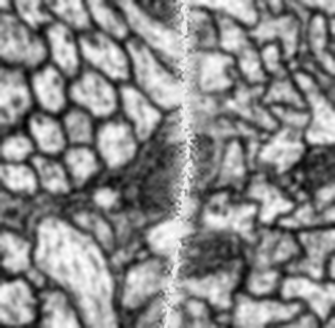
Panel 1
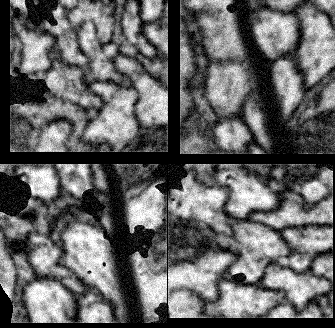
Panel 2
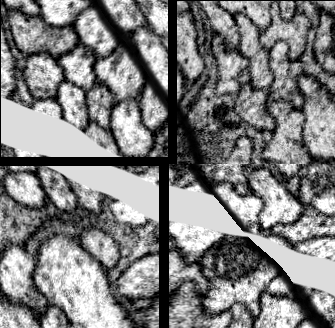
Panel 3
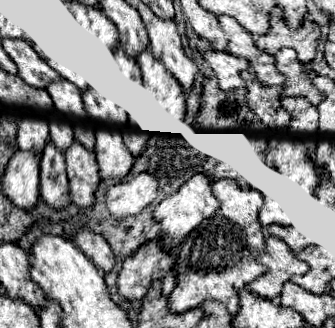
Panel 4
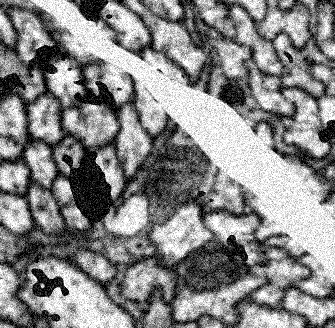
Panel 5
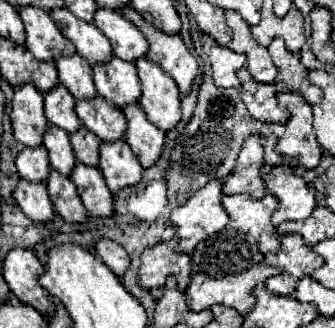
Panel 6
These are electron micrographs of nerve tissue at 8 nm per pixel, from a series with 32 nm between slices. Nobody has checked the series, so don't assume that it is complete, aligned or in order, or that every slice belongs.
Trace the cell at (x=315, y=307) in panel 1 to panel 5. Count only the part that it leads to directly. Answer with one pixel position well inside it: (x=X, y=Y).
(x=318, y=310)

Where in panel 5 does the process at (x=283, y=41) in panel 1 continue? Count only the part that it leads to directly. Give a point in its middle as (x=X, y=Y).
(x=295, y=23)

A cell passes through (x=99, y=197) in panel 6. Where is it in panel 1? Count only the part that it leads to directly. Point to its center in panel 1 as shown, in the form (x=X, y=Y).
(x=83, y=168)

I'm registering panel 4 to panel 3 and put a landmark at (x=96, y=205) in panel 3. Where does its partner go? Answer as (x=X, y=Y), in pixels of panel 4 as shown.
(x=86, y=194)

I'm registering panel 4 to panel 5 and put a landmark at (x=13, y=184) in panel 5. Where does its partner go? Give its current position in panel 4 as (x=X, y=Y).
(x=33, y=145)

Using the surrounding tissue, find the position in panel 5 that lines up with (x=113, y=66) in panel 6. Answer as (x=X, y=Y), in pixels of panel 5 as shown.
(x=107, y=72)

